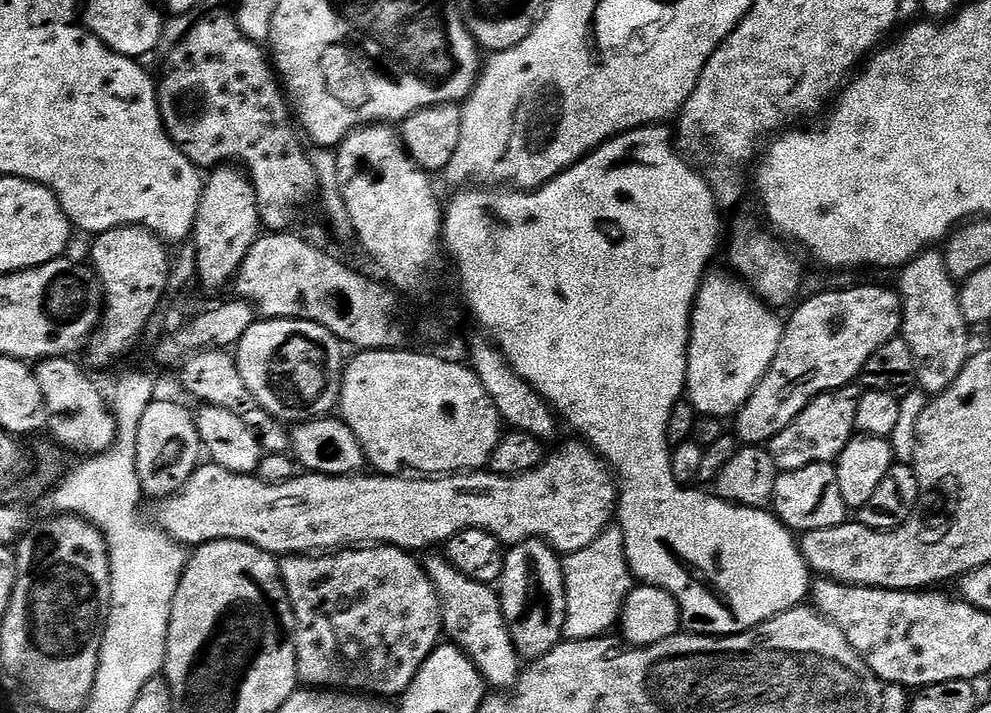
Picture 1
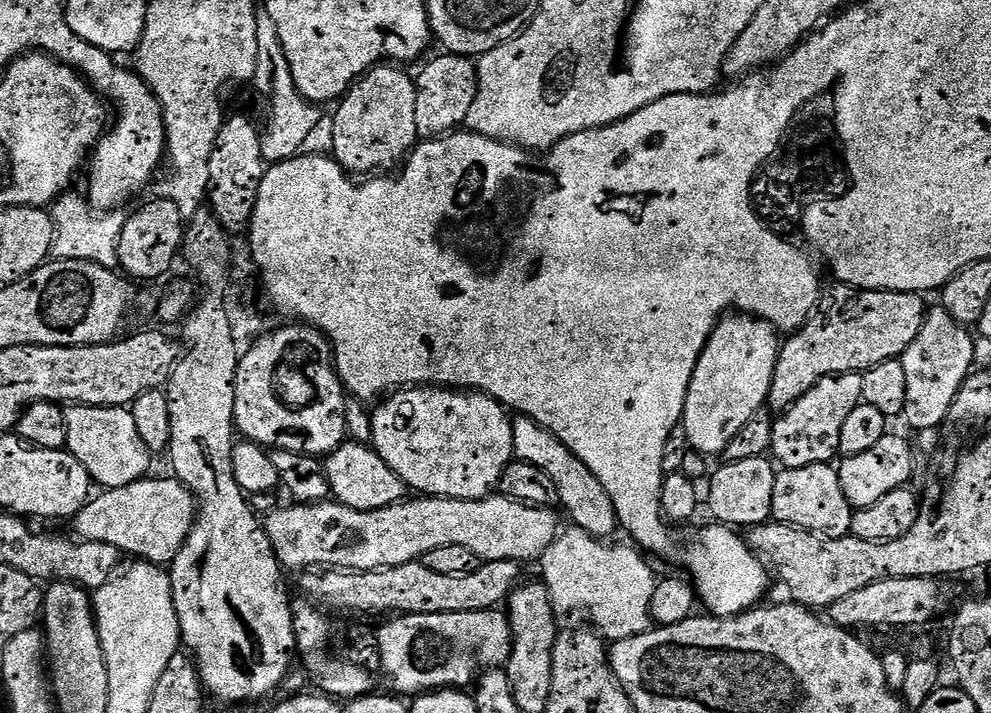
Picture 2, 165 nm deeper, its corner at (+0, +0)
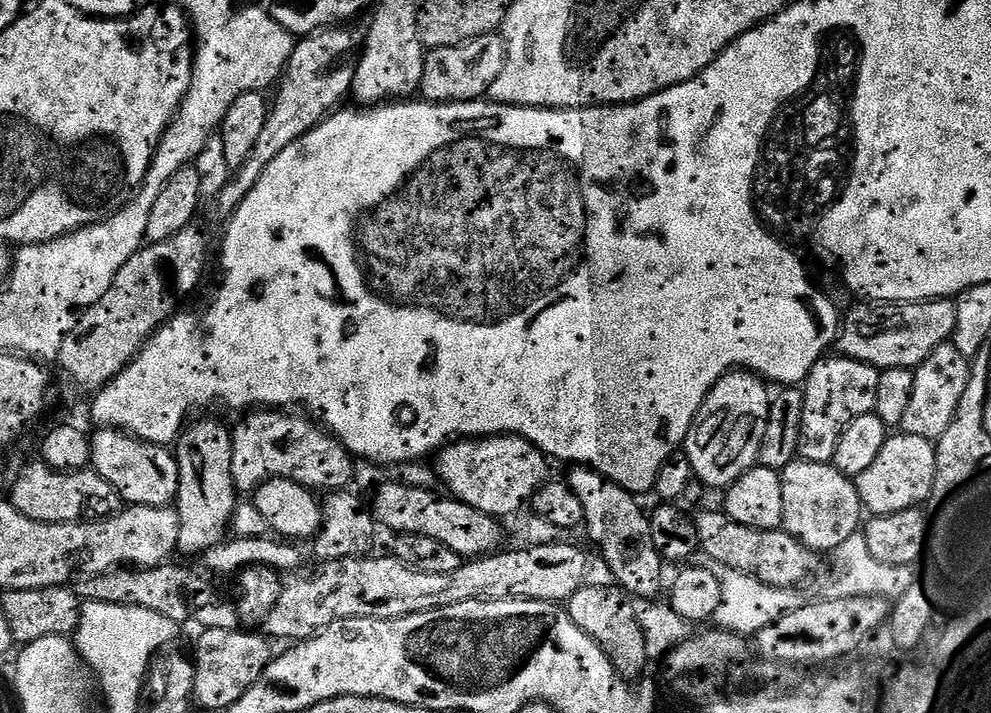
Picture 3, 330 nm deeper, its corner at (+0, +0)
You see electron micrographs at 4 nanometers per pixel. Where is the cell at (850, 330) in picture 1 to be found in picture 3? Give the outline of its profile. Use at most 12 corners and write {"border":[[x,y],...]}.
{"border":[[956,301],[860,302],[839,355],[920,367],[955,330]]}

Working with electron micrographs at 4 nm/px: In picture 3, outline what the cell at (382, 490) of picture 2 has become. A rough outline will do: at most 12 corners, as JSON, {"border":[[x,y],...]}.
{"border":[[381,484],[370,511],[465,558],[501,547],[501,521],[447,494]]}

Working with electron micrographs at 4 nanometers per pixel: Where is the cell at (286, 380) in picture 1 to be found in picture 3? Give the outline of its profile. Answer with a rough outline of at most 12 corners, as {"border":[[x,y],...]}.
{"border":[[260,410],[231,429],[232,481],[344,490],[354,460],[319,423]]}

